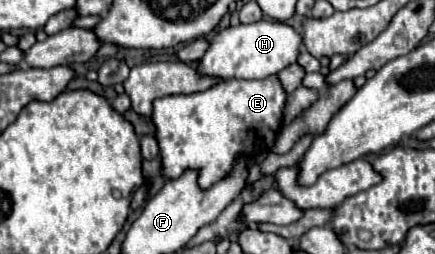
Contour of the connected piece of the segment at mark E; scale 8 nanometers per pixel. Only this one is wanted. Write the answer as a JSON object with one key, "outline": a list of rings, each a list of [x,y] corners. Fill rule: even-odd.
{"outline":[[[277,74],[263,80],[221,80],[203,92],[157,98],[151,120],[157,130],[163,178],[175,180],[185,170],[199,170],[199,188],[211,188],[231,172],[237,158],[251,158],[261,150],[271,150],[281,132],[285,102],[287,92]]]}

